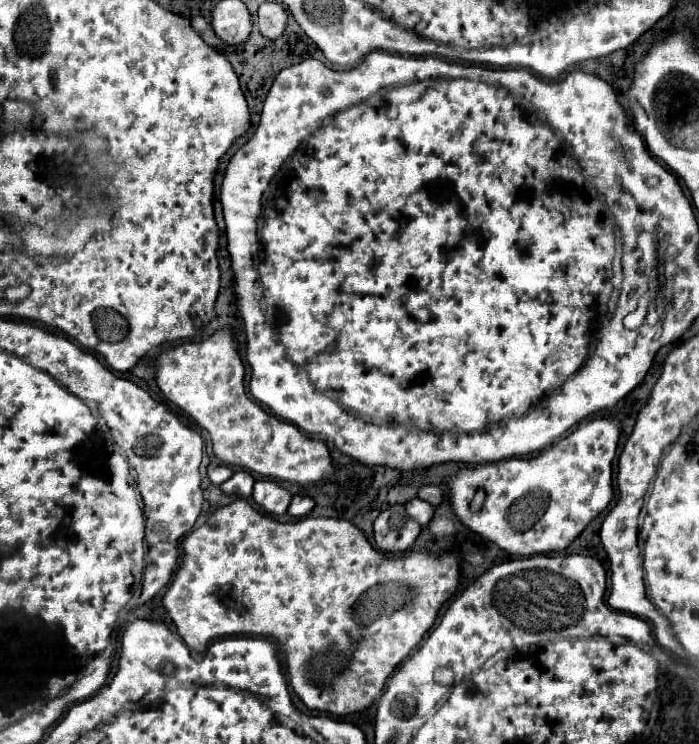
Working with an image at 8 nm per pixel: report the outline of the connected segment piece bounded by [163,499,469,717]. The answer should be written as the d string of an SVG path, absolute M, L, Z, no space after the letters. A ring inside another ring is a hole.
M237 499L237 501L217 509L207 519L205 525L201 525L199 529L191 531L185 537L183 551L185 551L185 557L181 561L181 567L175 573L175 579L173 579L171 587L167 589L167 593L163 597L163 607L167 609L167 615L173 619L181 639L195 651L205 651L207 643L211 643L215 639L221 639L221 637L233 637L233 635L255 635L255 637L273 639L279 645L281 653L283 653L289 683L291 683L293 691L299 695L299 699L307 705L307 709L319 711L319 713L325 711L333 717L347 717L347 715L353 715L353 713L359 713L359 711L367 709L381 695L381 691L383 691L387 679L391 677L391 673L409 657L409 653L419 645L423 635L433 627L441 605L445 601L449 602L448 605L451 605L451 601L461 591L465 591L469 587L469 585L461 587L461 561L463 561L463 557L461 557L459 549L443 551L439 555L433 555L433 553L427 553L427 551L411 551L411 553L403 553L399 557L391 557L391 555L387 557L385 553L377 551L367 541L367 537L363 535L361 529L357 529L353 523L349 523L345 519L303 517L303 519L297 519L297 521L283 523L283 521L273 519L271 515L265 515L265 513L257 511L245 499Z

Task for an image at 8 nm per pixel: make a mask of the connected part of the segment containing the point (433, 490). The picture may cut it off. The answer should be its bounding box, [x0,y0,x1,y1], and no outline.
[419,485,443,507]

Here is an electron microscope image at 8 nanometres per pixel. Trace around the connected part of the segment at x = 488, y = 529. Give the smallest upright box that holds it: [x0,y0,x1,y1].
[451,419,619,557]

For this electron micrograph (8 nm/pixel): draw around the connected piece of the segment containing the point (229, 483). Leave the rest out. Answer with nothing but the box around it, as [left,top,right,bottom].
[221,471,255,497]

